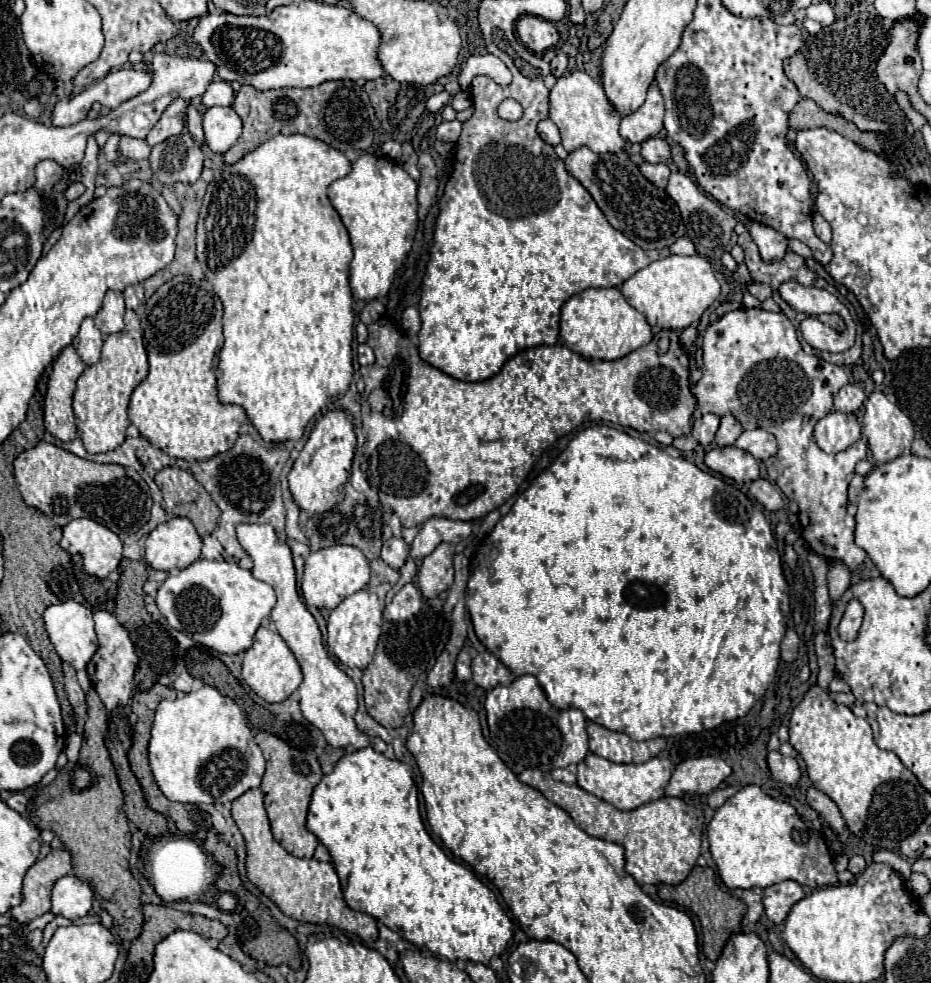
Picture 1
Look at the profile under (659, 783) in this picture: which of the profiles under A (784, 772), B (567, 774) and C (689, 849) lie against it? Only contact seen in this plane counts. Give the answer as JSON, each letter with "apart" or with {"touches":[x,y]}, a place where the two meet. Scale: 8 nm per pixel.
{"A":"apart","B":{"touches":[576,774]},"C":{"touches":[611,803]}}

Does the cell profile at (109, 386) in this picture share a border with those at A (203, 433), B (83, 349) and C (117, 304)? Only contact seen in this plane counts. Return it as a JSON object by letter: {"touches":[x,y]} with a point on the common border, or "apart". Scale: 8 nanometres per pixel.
{"A":{"touches":[148,368]},"B":{"touches":[100,354]},"C":{"touches":[122,329]}}

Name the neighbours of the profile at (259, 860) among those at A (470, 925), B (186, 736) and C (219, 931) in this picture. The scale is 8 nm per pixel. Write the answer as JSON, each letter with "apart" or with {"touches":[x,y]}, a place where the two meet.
{"A":{"touches":[345,900]},"B":{"touches":[245,791]},"C":"apart"}

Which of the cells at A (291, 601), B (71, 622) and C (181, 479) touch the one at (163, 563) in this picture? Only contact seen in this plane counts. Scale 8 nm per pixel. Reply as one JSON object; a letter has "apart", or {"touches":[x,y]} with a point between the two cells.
{"A":"apart","B":"apart","C":{"touches":[191,523]}}

